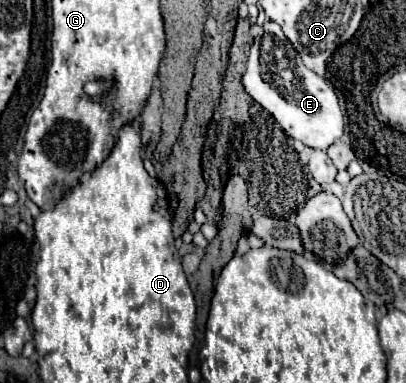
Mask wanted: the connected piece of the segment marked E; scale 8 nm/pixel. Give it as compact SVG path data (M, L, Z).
M273 21L263 25L261 37L255 37L255 43L251 45L243 85L251 99L269 111L289 137L307 147L325 151L343 137L343 113L331 81L319 77L299 61L299 53Z

